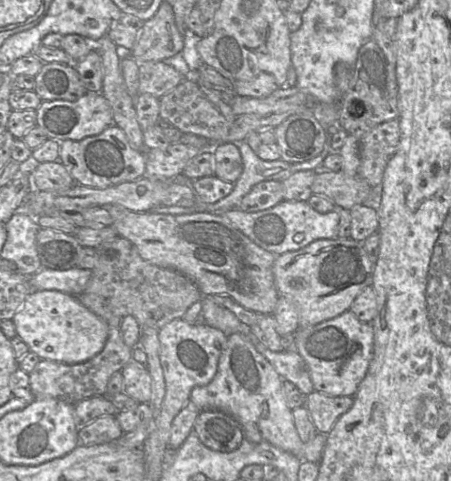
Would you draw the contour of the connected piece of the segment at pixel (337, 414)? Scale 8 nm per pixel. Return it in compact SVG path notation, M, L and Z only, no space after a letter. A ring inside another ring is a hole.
M314 390L307 395L305 407L318 432L328 434L353 403L353 396L331 396Z

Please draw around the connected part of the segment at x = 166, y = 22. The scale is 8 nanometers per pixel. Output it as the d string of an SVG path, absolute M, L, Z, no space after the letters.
M163 1L154 16L144 21L128 53L138 63L163 61L182 52L184 44L184 35L175 23L173 9Z

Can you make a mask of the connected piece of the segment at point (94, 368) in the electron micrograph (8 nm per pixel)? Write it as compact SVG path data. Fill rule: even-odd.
M84 292L73 296L108 325L106 343L97 355L86 362L78 364L65 364L41 359L34 369L29 372L30 389L36 398L56 398L75 404L93 396L105 396L107 384L111 376L121 371L131 361L132 350L127 347L120 332L121 318L114 315L97 295Z

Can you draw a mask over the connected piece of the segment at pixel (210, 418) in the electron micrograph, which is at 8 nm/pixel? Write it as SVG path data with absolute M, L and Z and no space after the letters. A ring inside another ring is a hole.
M215 409L201 410L193 431L205 446L221 452L237 449L245 438L241 425L234 417Z

